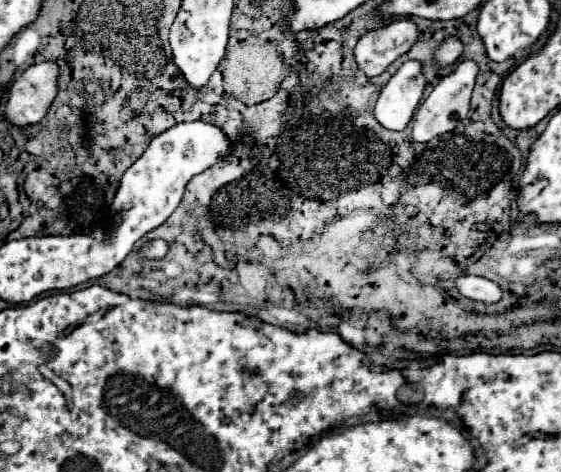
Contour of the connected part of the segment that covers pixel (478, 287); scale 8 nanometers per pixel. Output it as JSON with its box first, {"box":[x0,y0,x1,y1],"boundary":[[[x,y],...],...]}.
{"box":[456,276,502,304],"boundary":[[[460,276],[456,280],[456,288],[462,296],[486,304],[494,304],[502,298],[502,288],[496,282],[480,276]]]}

